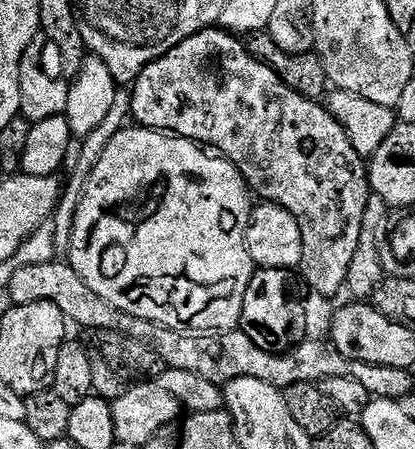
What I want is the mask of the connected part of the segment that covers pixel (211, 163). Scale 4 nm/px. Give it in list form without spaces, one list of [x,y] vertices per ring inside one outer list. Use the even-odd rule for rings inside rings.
[[[125,126],[112,139],[110,146],[106,146],[90,178],[84,182],[84,193],[76,211],[74,230],[70,238],[70,254],[66,260],[80,275],[82,282],[86,282],[86,286],[90,286],[94,294],[98,294],[98,298],[106,298],[110,306],[118,306],[118,310],[134,318],[149,320],[179,332],[231,332],[240,327],[242,302],[246,298],[246,286],[250,286],[250,278],[254,271],[246,239],[248,219],[252,216],[253,207],[254,200],[248,185],[244,183],[244,175],[223,156],[205,150],[197,141],[183,140],[181,136],[158,132],[155,128]]]

